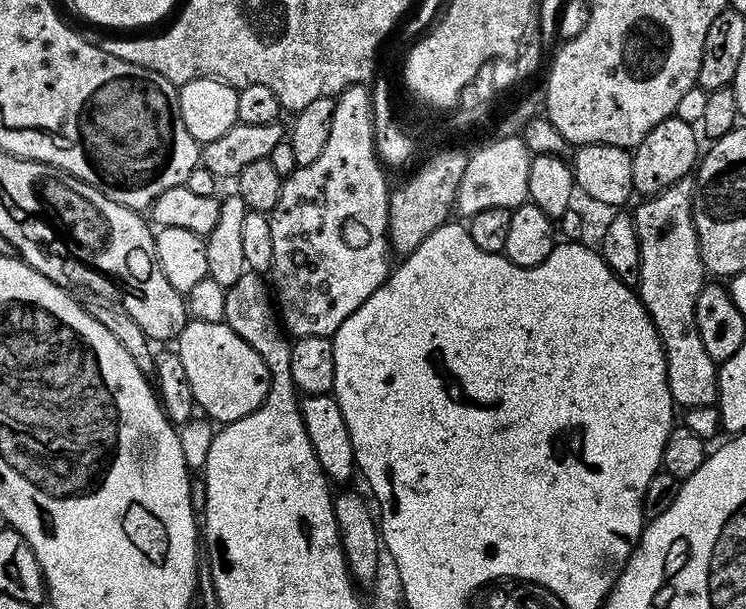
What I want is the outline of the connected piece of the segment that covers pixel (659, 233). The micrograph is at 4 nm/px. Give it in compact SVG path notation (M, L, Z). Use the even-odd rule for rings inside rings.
M685 178L677 184L671 184L657 196L641 199L634 211L636 229L638 230L638 246L642 258L642 274L638 295L644 303L644 309L650 314L650 322L654 322L654 330L658 330L658 338L662 342L662 350L666 358L666 382L670 386L673 405L677 409L687 410L694 406L710 406L718 400L718 361L706 354L706 346L702 346L702 337L698 334L698 322L694 318L694 306L698 294L706 283L704 263L700 257L698 238L692 221L692 189L691 179Z

